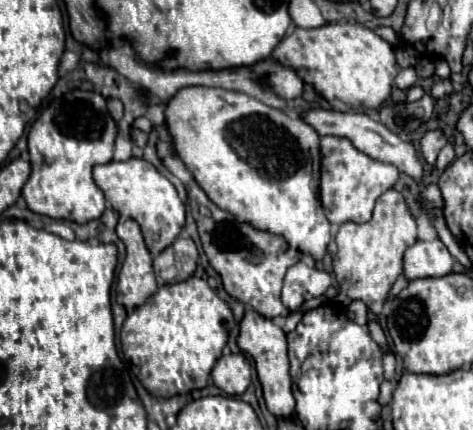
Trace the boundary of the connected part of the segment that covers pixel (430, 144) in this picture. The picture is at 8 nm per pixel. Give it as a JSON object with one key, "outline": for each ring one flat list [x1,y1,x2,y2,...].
{"outline":[[432,130,432,132,426,132,424,138,420,140,420,152,422,152,422,158,428,162,428,164,436,164,436,156,440,152,440,148,446,146,446,138,440,130]]}

